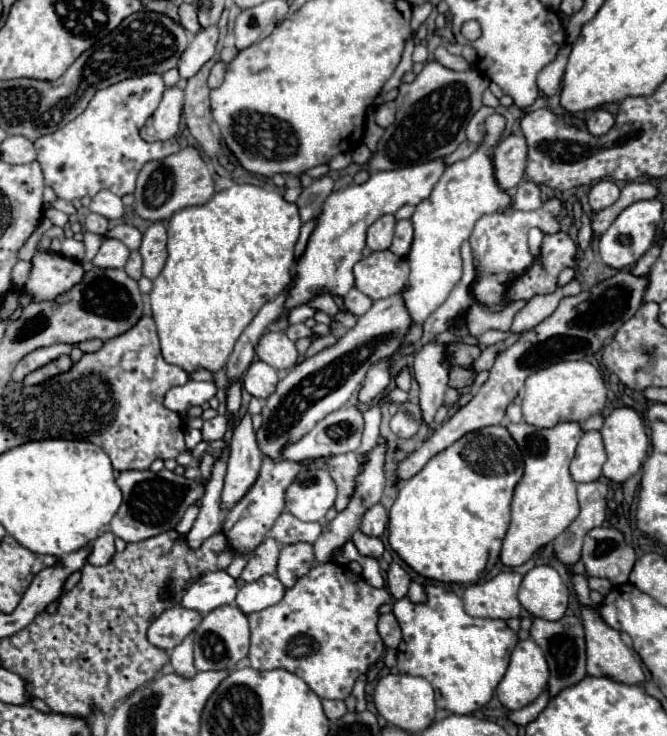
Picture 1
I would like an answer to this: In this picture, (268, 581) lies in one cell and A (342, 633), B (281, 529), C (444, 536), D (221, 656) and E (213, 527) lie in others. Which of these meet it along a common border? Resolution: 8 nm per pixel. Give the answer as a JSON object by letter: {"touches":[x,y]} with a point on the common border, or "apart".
{"A":{"touches":[268,606]},"B":"apart","C":"apart","D":{"touches":[240,610]},"E":"apart"}

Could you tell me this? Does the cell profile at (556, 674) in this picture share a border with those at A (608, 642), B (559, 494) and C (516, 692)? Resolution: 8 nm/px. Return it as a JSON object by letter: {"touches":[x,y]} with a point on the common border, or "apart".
{"A":{"touches":[584,642]},"B":"apart","C":{"touches":[544,657]}}

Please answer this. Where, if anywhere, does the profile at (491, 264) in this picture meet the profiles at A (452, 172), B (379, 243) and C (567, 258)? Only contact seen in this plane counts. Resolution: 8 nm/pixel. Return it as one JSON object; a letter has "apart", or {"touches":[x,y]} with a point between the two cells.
{"A":{"touches":[486,214]},"B":"apart","C":{"touches":[516,278]}}

